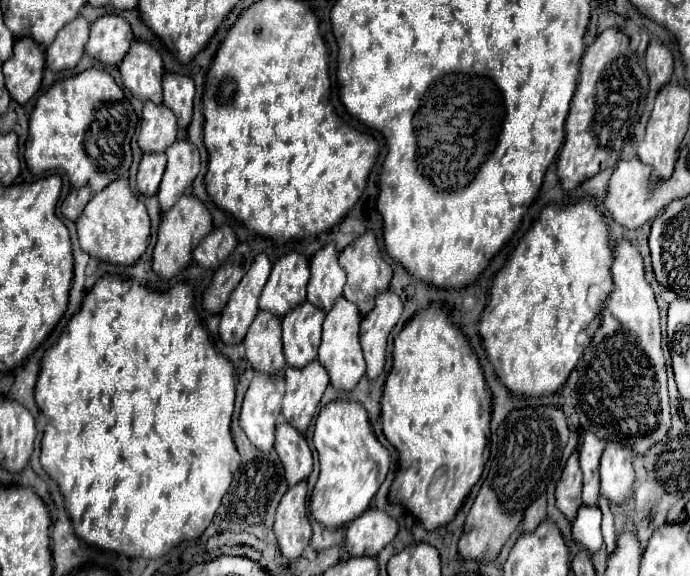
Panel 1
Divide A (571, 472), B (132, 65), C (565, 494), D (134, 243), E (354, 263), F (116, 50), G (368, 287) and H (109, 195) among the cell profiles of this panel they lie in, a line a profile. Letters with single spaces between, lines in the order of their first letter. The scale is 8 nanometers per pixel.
A C
B
D H
E G
F

